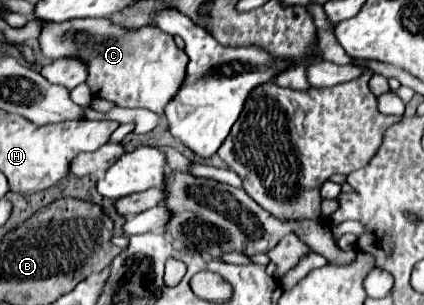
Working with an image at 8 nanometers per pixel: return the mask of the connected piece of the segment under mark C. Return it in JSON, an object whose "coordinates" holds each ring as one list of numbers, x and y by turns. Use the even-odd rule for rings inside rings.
{"coordinates":[[75,19,65,23,47,23,43,27,43,33,39,37,41,53,49,59,63,59,63,57,75,57,81,61,87,61,88,77,87,85,91,87,91,93,99,99,107,99,119,107,143,107,153,113,163,113,165,105,177,95,179,87,185,79,187,69,187,55,181,51,173,37,163,33,157,27,143,27,139,31,127,33,121,27,111,25,107,19]]}

